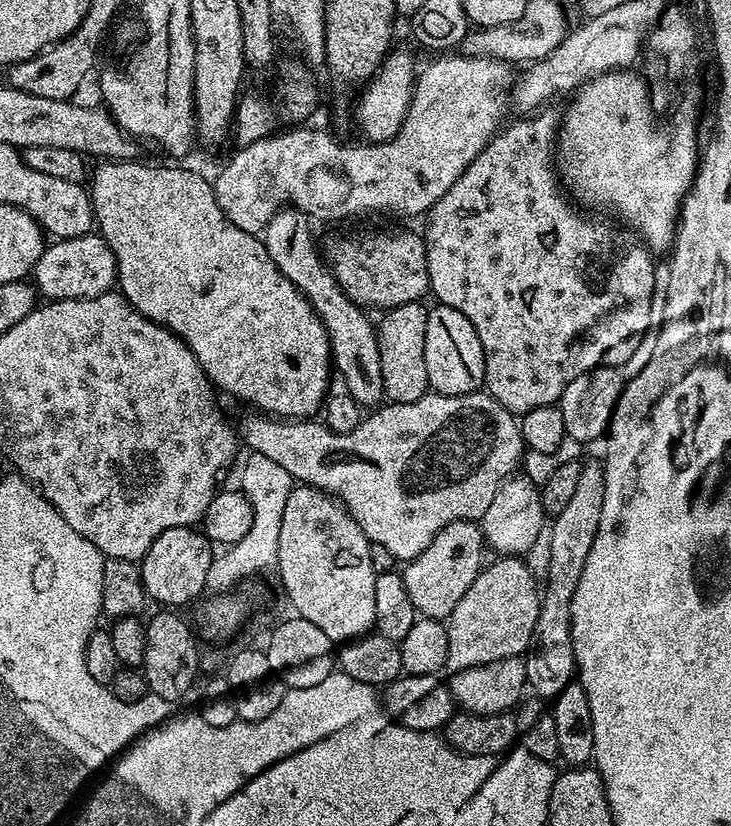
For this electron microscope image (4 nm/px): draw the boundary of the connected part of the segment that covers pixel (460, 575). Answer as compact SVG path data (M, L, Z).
M459 520L438 530L430 546L426 546L426 550L422 550L418 558L407 561L402 568L406 594L410 594L410 602L414 602L417 613L421 617L447 621L454 606L458 606L462 594L470 590L470 582L478 578L485 563L484 552L486 553L486 545L479 523Z

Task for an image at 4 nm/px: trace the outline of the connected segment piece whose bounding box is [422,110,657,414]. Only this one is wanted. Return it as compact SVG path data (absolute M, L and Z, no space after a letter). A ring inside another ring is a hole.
M548 111L516 118L520 120L509 128L501 127L458 182L428 209L428 225L422 228L431 295L470 318L482 342L484 388L513 414L556 404L566 386L590 370L620 368L642 342L642 334L653 327L650 298L654 298L657 261L647 247L622 253L613 262L604 288L591 288L584 277L584 259L603 246L604 228L583 216L588 214L562 191L554 159L562 116L559 111Z

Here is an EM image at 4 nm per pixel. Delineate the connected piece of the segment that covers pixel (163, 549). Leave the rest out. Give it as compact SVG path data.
M195 527L162 530L162 534L154 538L150 550L146 550L146 554L138 561L147 599L152 602L157 600L160 606L191 605L199 601L208 588L213 555L214 544L207 539L203 531Z

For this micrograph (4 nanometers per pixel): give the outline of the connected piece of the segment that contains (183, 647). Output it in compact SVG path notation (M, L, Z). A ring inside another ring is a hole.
M160 610L160 613L146 624L146 654L142 671L148 683L149 693L163 700L179 702L192 688L200 672L200 648L196 645L197 633L176 610Z

